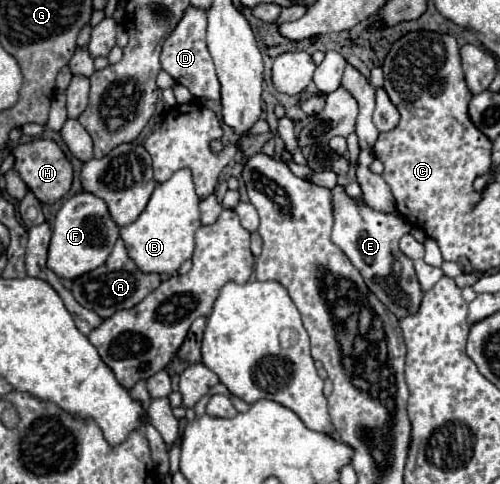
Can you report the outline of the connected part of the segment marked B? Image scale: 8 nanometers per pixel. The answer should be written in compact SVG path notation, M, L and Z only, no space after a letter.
M189 168L177 170L167 182L157 184L141 216L129 226L121 228L125 248L129 250L129 256L137 262L137 266L141 266L141 270L157 274L175 274L177 268L193 256L193 238L195 232L201 228L199 202L201 200L195 192Z

